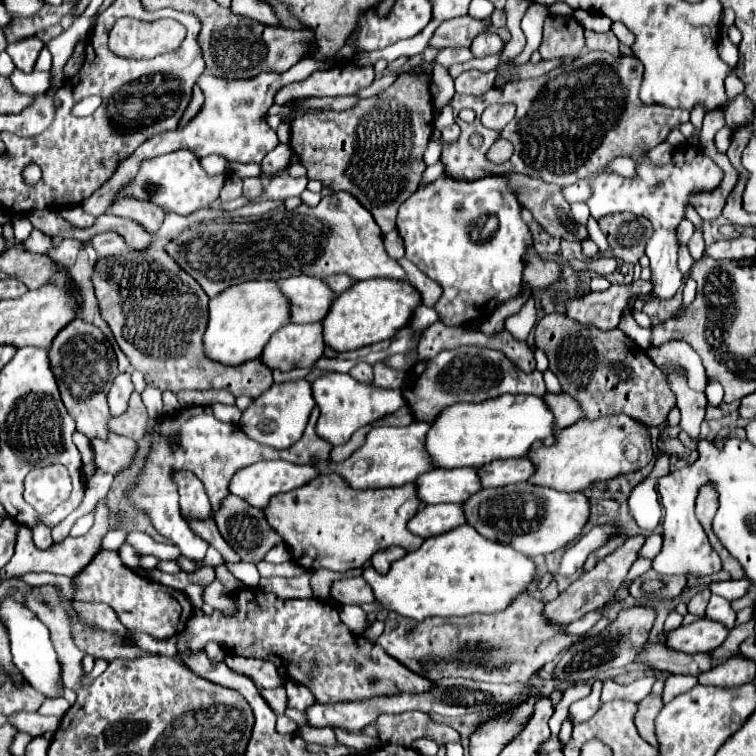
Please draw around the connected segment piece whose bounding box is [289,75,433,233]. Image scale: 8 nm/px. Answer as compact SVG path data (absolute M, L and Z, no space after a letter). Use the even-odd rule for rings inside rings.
M401 75L389 89L383 93L361 99L357 107L343 113L323 111L307 113L293 121L291 125L291 151L297 161L307 167L309 179L319 179L331 191L349 191L359 199L359 203L375 217L383 233L395 229L397 209L407 201L419 187L421 175L425 171L423 151L427 149L429 137L433 131L433 101L427 89L427 81L411 75Z

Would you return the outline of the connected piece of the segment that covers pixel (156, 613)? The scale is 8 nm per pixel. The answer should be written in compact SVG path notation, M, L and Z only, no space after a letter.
M105 549L97 551L89 565L85 565L81 573L73 577L73 601L107 603L129 633L147 633L155 639L177 637L193 615L193 605L185 593L133 575L133 571L123 565L117 551Z

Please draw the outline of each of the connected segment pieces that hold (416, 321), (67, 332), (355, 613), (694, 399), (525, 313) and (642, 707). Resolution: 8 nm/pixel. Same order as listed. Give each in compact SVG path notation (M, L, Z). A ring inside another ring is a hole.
M419 303L417 309L415 309L415 313L413 313L413 319L411 319L409 327L411 327L411 331L415 331L415 335L417 335L419 331L427 329L427 327L433 325L435 321L439 321L439 316L435 315L435 311L433 311L431 307Z
M75 317L65 329L57 333L49 347L49 365L59 385L61 399L69 411L69 415L77 423L77 431L85 433L89 439L93 437L107 437L107 421L109 421L109 407L107 407L107 387L113 381L117 371L117 359L113 347L105 339L105 335L93 325Z
M343 605L341 611L339 611L343 623L349 627L351 633L359 633L363 635L363 631L369 627L369 615L361 609L361 607L355 607L355 605Z
M671 375L667 379L671 383L671 389L675 389L675 393L677 393L677 409L681 413L679 425L697 442L700 439L701 421L705 417L707 397L705 397L705 393L695 393L693 389L689 389L683 377Z
M533 295L527 297L527 301L523 303L521 311L511 315L509 319L505 319L505 329L517 339L517 341L527 341L531 329L535 327L537 321L537 311L535 311L535 299Z
M647 695L637 707L639 707L639 711L635 715L635 725L637 725L639 735L647 743L657 747L657 739L655 739L655 731L653 731L653 721L655 721L655 717L659 715L659 711L663 707L661 697L659 695Z

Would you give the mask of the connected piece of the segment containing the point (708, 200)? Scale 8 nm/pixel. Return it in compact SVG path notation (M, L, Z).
M719 155L713 161L725 173L723 181L713 191L701 191L701 193L695 193L695 195L689 197L689 203L697 209L697 213L701 215L701 219L707 219L707 221L717 219L721 215L725 199L727 199L727 195L733 191L733 187L737 183L737 171L731 167L727 155Z

